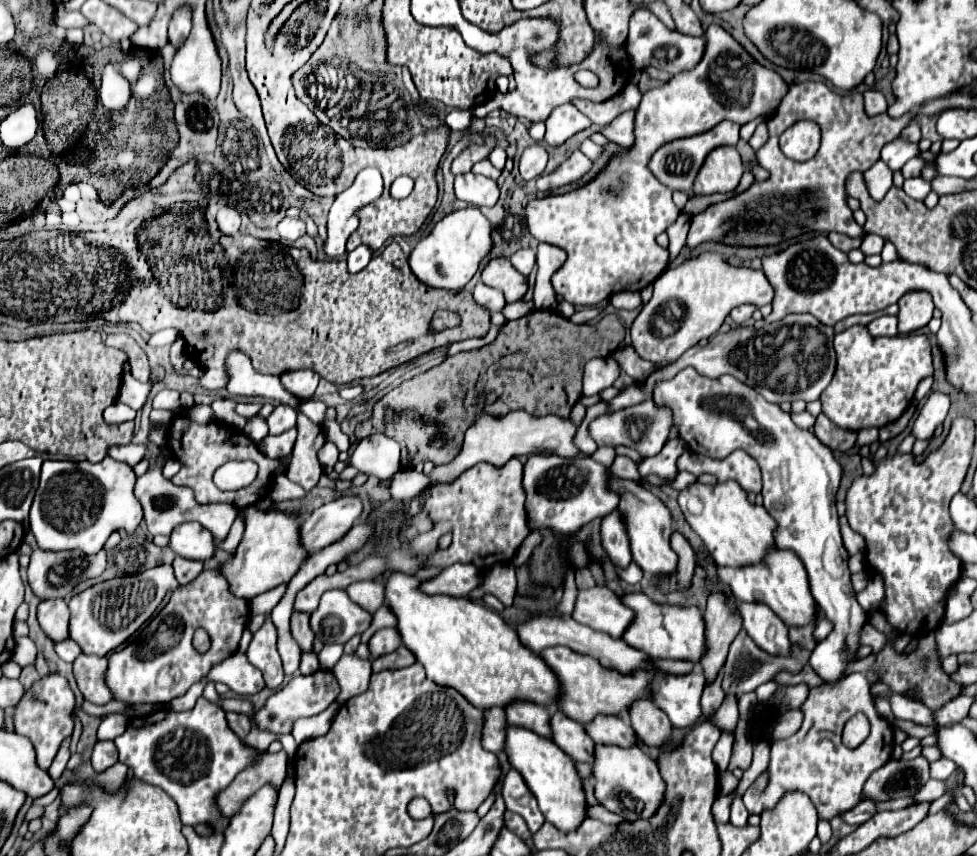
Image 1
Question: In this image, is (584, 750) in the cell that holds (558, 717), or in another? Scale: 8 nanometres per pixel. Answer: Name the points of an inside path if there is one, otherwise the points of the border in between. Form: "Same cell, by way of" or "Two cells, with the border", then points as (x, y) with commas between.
Same cell, by way of (558, 726), (580, 752)

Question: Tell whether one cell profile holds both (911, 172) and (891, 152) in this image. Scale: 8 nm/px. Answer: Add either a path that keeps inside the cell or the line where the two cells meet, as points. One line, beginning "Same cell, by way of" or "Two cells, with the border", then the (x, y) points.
Two cells, with the border (901, 172), (902, 168), (910, 160), (920, 157)

